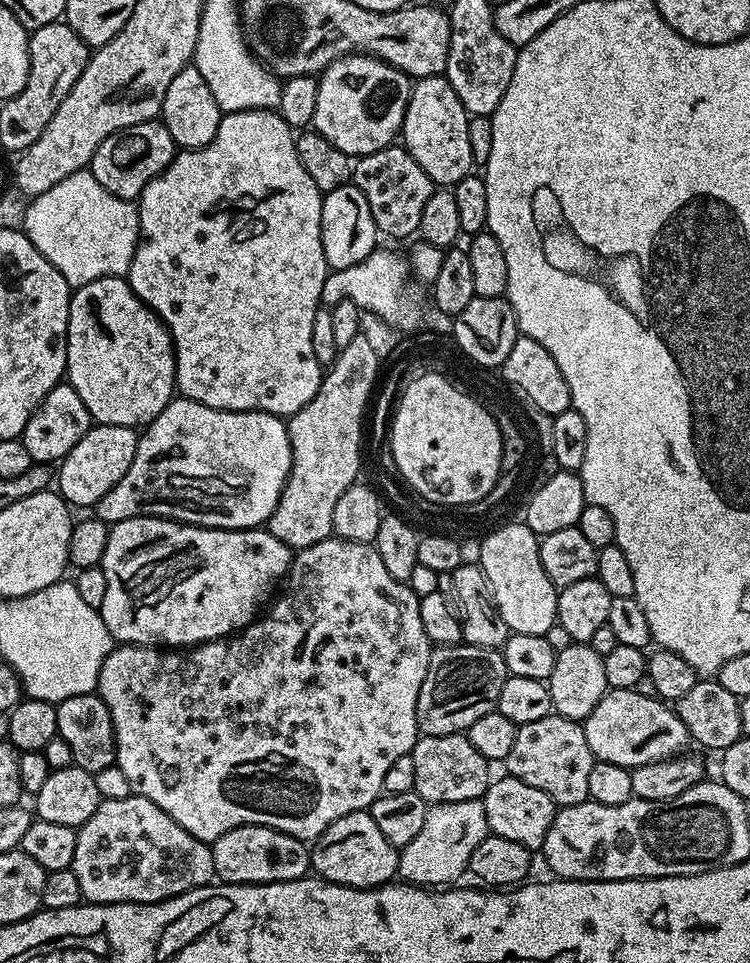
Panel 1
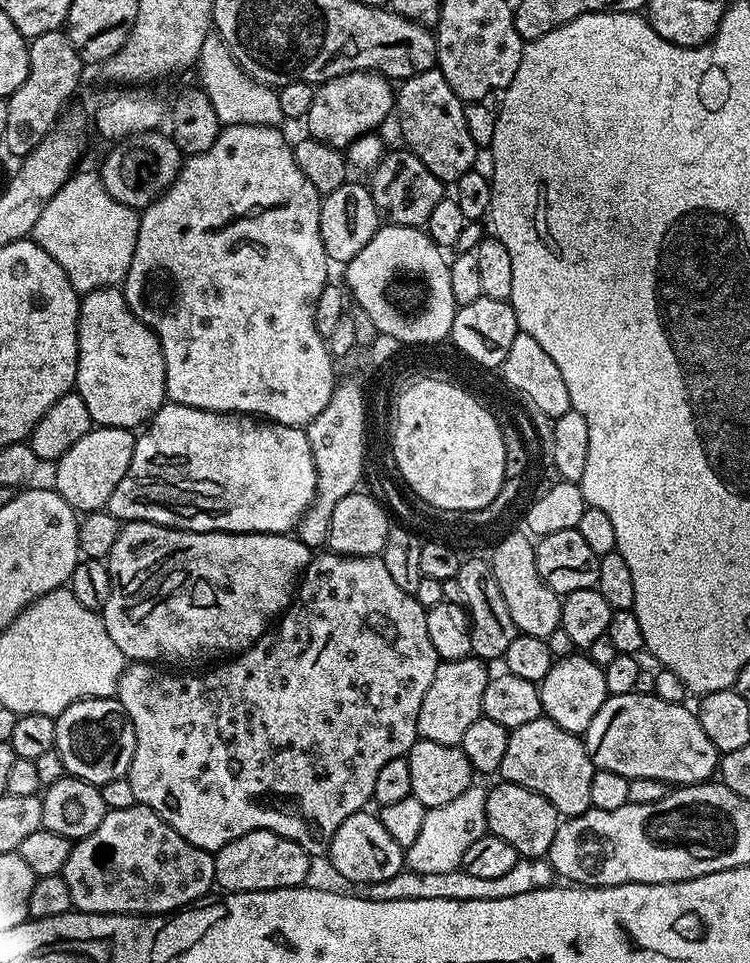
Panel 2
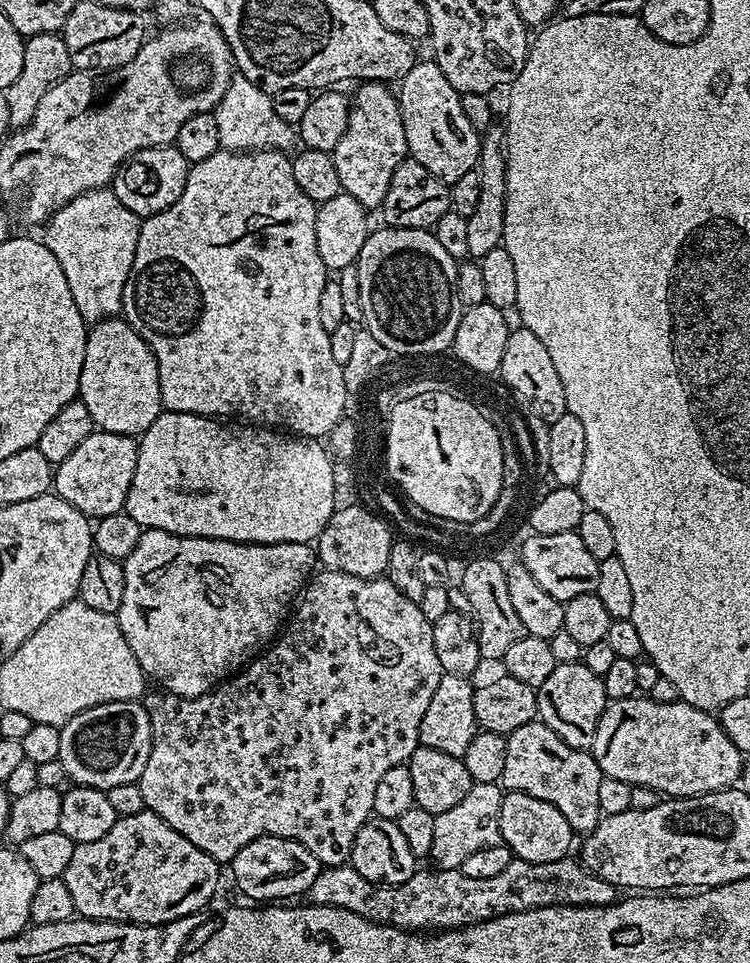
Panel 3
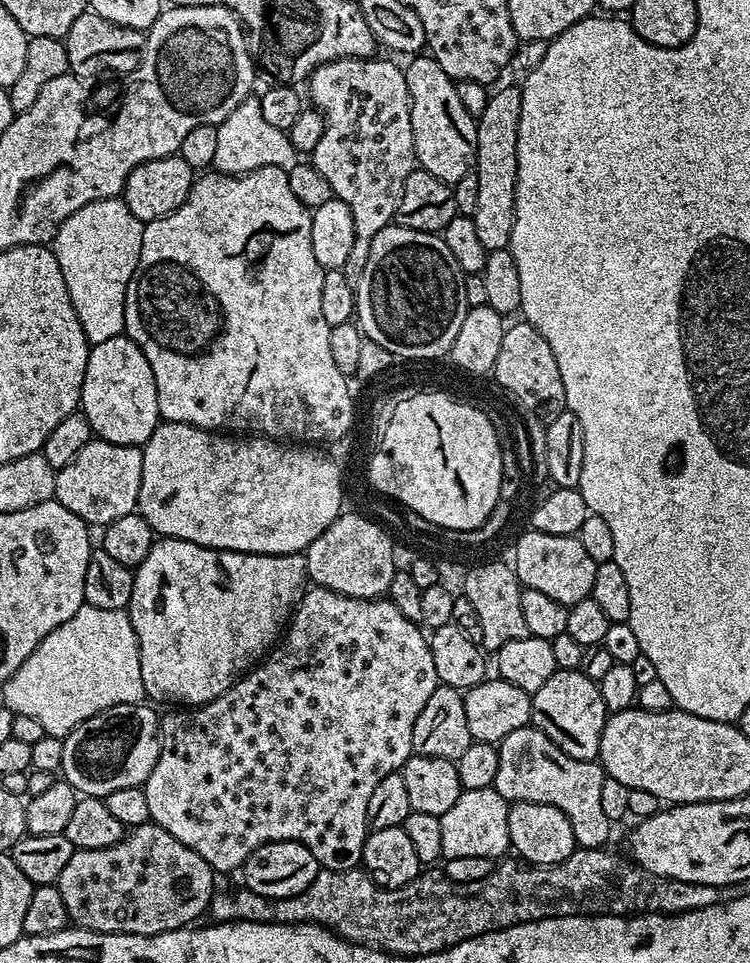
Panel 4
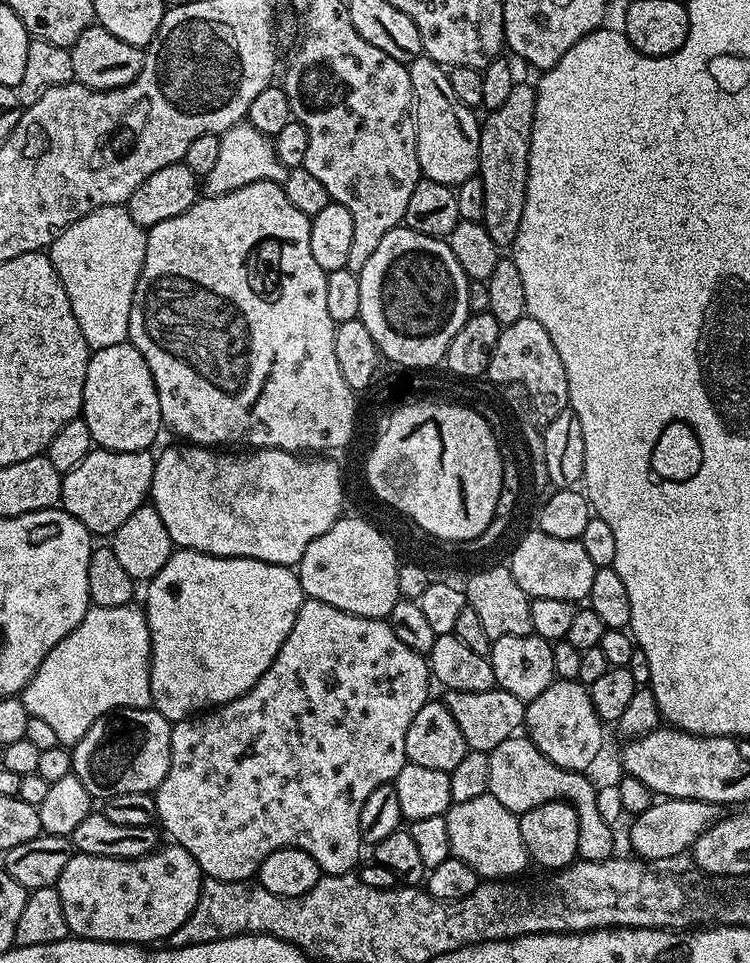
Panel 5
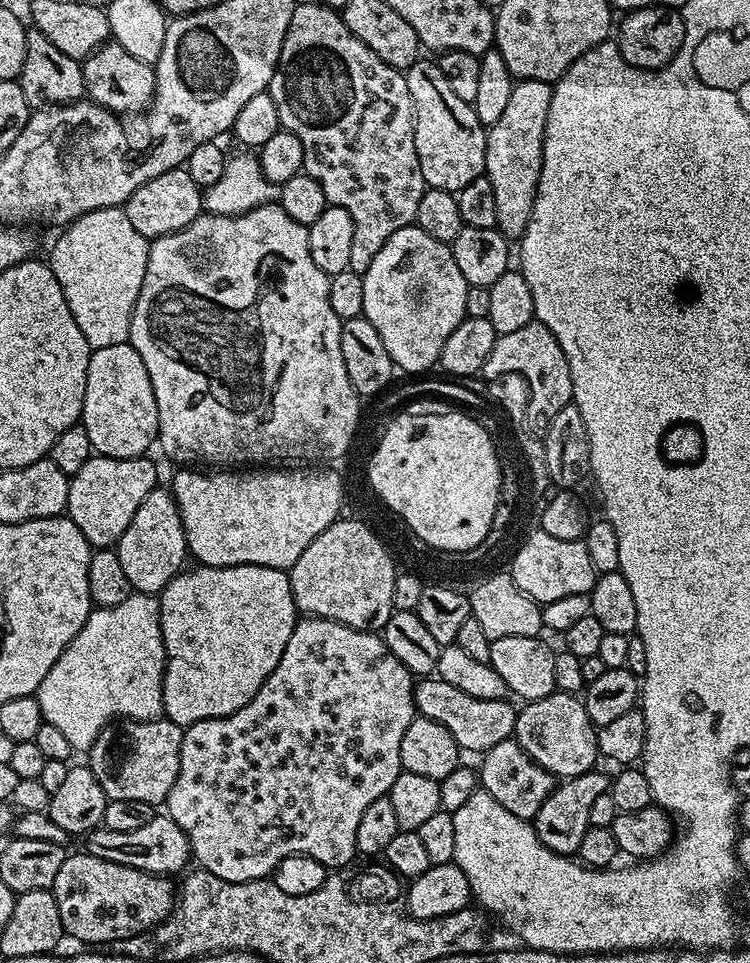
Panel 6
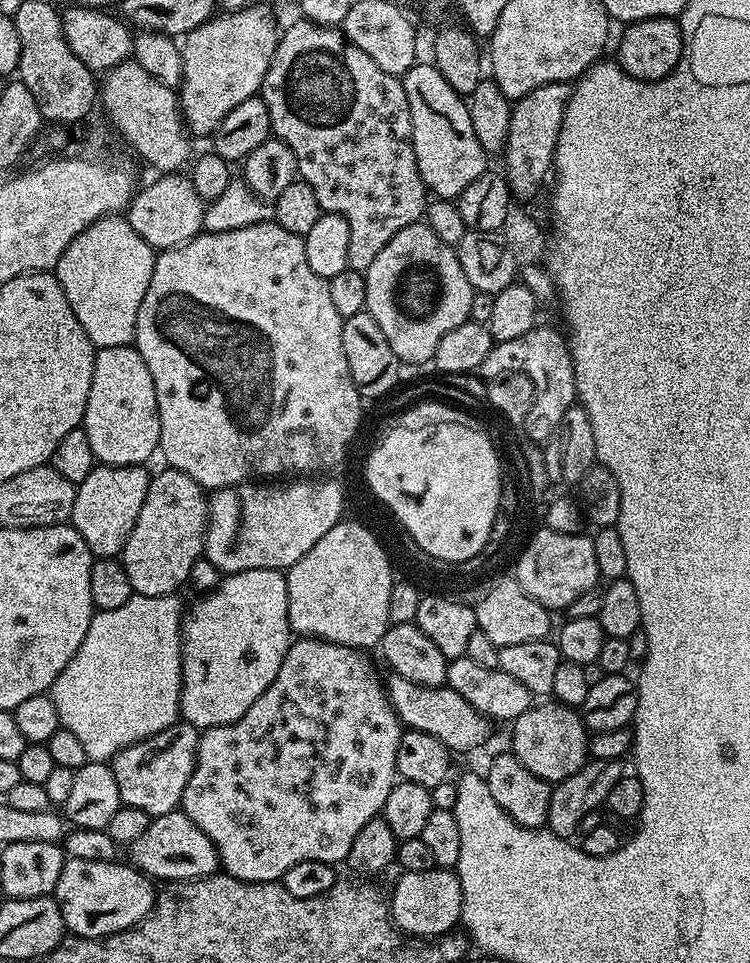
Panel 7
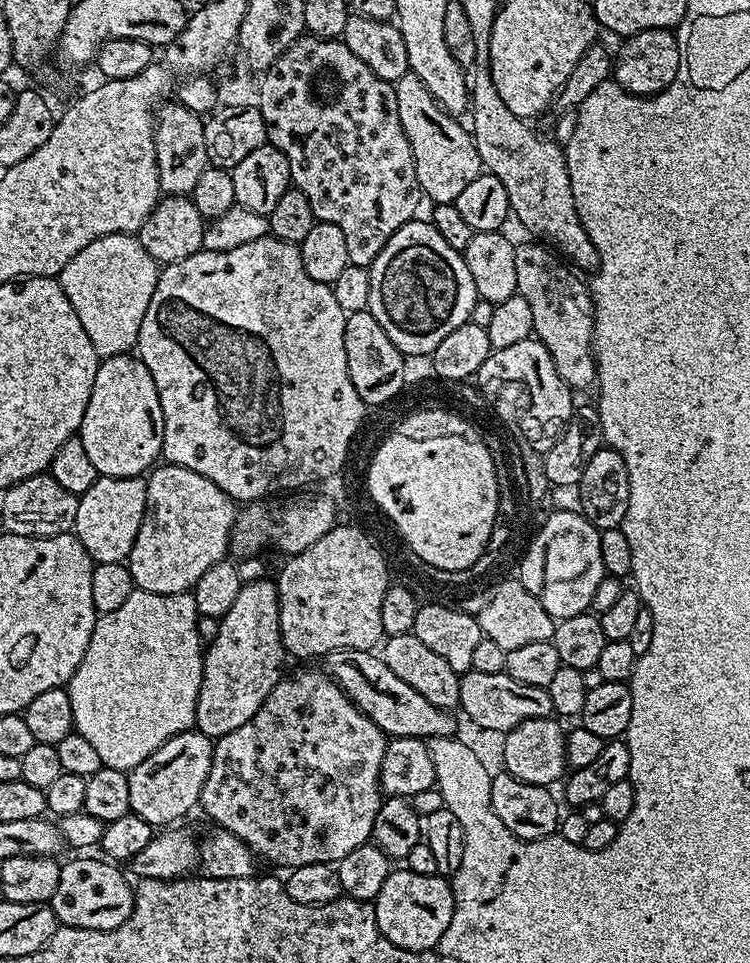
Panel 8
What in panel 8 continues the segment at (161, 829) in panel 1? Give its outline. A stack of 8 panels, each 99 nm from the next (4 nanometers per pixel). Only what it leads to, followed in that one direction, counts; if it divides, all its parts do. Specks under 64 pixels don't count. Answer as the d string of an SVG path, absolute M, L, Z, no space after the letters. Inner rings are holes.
M107 859L72 860L60 870L58 890L51 898L52 909L57 921L65 928L82 930L114 930L130 918L134 906L134 888L119 872L115 863Z

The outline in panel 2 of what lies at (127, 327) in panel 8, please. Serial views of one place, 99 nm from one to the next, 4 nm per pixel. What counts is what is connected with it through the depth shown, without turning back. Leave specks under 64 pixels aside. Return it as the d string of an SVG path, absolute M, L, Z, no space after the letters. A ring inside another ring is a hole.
M77 171L52 195L50 202L46 202L42 214L38 214L30 236L38 246L42 246L42 250L46 250L46 254L50 254L50 258L54 258L54 262L58 262L58 266L62 266L66 278L70 278L70 286L74 286L76 293L83 294L99 288L123 285L130 270L130 262L134 258L139 225L137 209L110 198L106 186L95 171Z

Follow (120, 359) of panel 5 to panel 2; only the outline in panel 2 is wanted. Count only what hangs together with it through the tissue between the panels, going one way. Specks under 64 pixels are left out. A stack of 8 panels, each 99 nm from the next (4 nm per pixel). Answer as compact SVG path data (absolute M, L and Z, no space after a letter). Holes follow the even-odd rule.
M119 287L80 296L75 391L86 402L93 425L105 428L139 429L166 402L166 362L158 338L128 309Z

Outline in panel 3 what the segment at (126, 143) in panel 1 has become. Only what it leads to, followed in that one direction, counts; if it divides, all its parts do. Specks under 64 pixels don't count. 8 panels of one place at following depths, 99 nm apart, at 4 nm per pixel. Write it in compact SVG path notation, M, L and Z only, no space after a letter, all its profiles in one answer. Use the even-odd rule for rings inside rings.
M163 144L153 148L143 148L130 154L120 163L110 187L118 202L126 206L126 210L141 218L153 216L178 202L178 198L182 198L189 167L188 160L182 158L182 154L175 146Z

